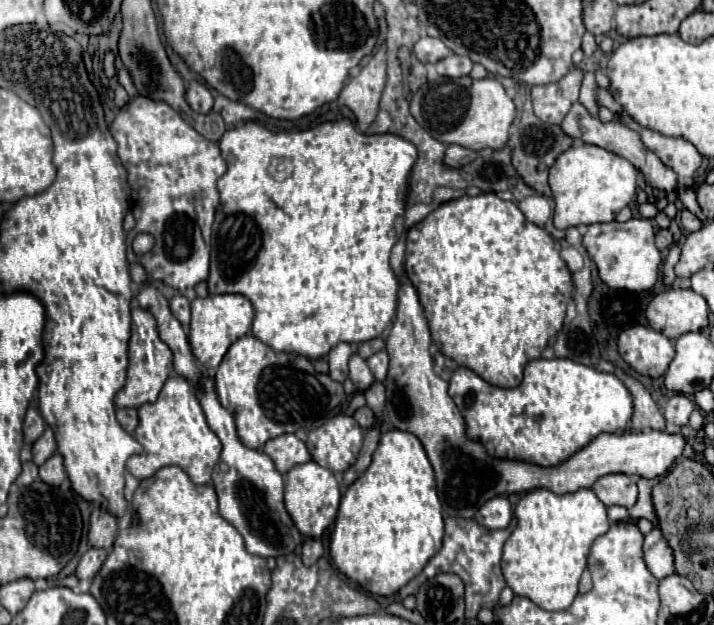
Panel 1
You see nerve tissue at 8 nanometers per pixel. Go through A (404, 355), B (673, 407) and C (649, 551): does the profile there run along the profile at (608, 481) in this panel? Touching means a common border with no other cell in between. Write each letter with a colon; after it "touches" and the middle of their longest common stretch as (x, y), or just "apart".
A: touches (612, 473)
B: apart
C: apart

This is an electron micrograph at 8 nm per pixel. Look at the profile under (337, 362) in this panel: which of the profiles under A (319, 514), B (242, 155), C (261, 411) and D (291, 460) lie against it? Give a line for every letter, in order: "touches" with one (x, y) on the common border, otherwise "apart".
A: apart
B: touches (337, 344)
C: touches (334, 379)
D: apart

